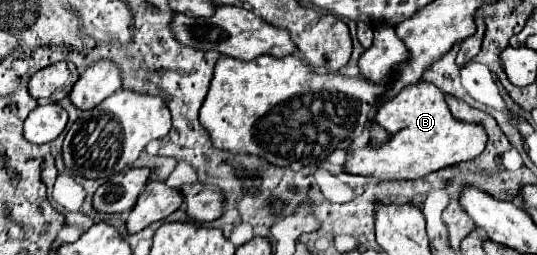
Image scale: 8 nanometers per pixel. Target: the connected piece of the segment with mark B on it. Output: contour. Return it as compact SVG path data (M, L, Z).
M417 82L405 86L393 100L385 102L375 116L375 122L387 128L393 136L383 146L371 146L351 150L346 156L346 172L375 176L379 180L407 180L423 178L443 166L459 164L479 156L487 146L487 132L481 124L457 120L445 104L443 92L431 82Z

